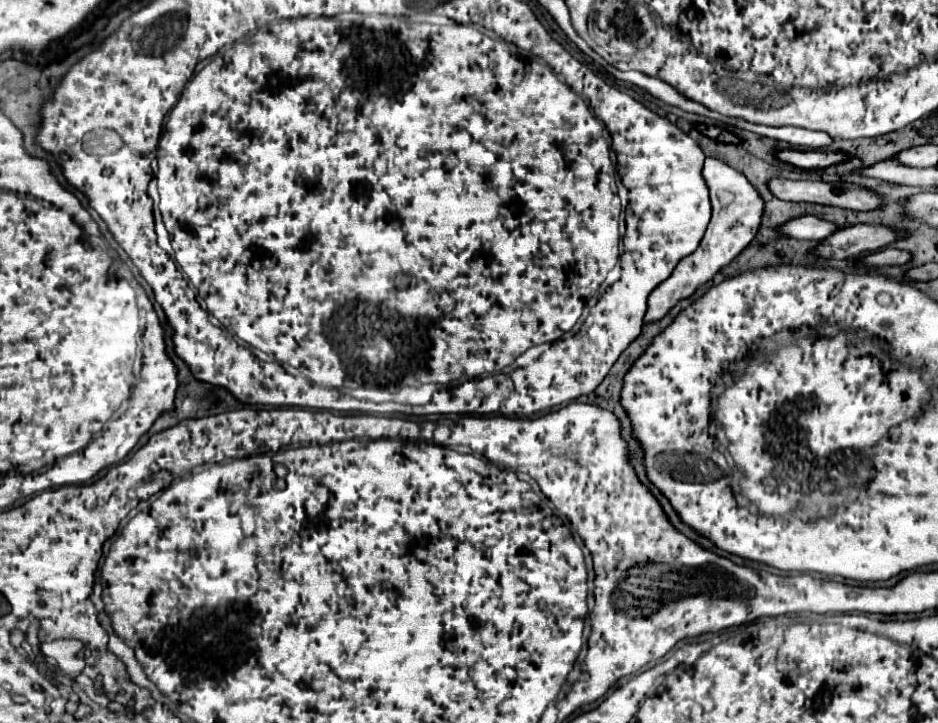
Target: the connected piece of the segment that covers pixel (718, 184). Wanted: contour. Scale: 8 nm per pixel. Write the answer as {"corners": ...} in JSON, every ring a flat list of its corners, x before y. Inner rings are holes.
{"corners":[[707,158,703,176,705,176,705,182,709,184,713,218,709,222,709,228,703,236,699,248,693,254,685,256,685,260,681,260,681,264,677,264,673,276,669,280,665,280,665,284,659,284,657,290,653,290,653,296,649,296,649,308,645,314,645,322,655,322,655,320,663,318,679,300,689,298,697,290,697,286,711,280,743,248,749,246,749,242,755,238,755,234,761,226,765,202,763,202,761,194,757,192,757,188,745,178,743,172,731,168,729,164,725,164,717,158]]}

